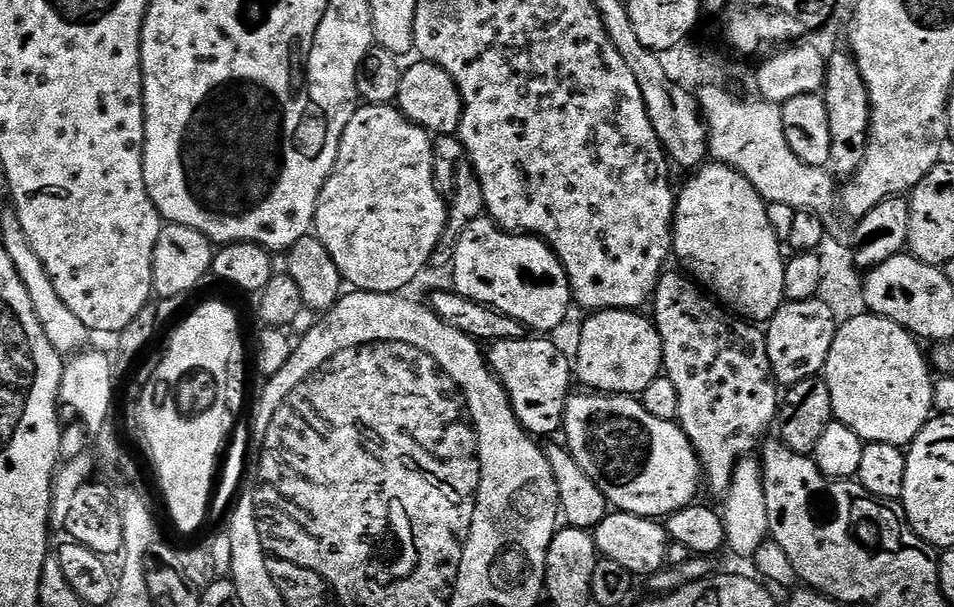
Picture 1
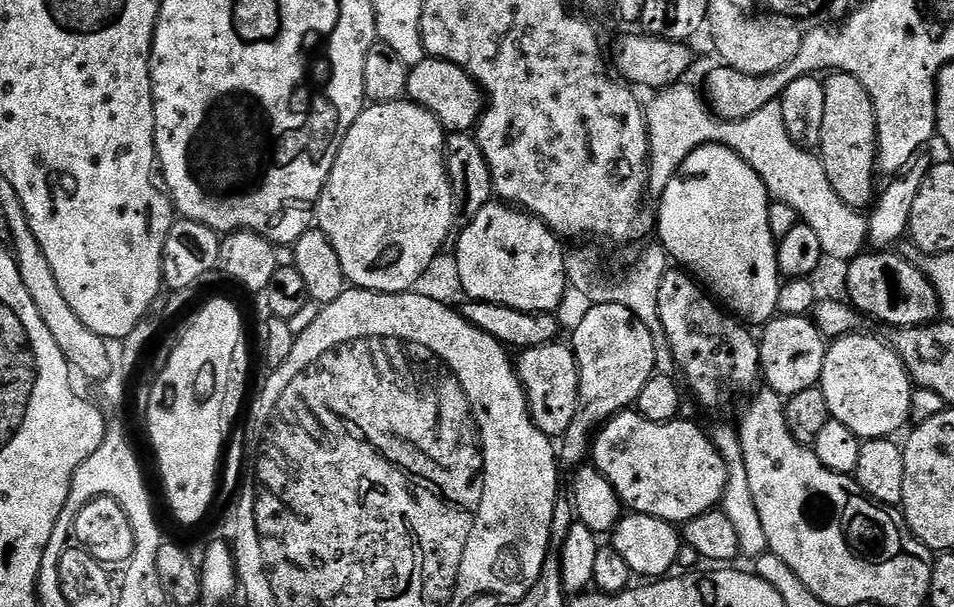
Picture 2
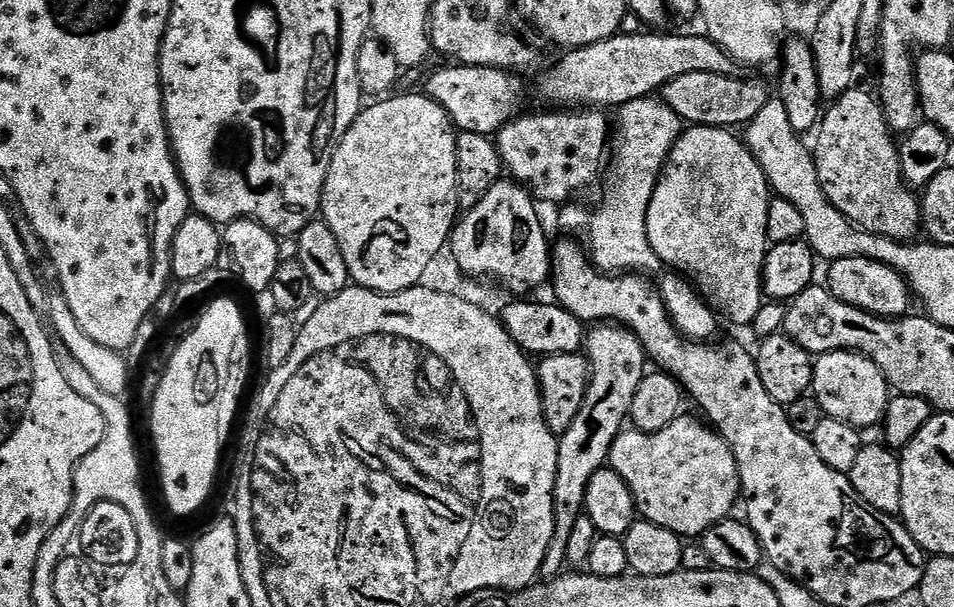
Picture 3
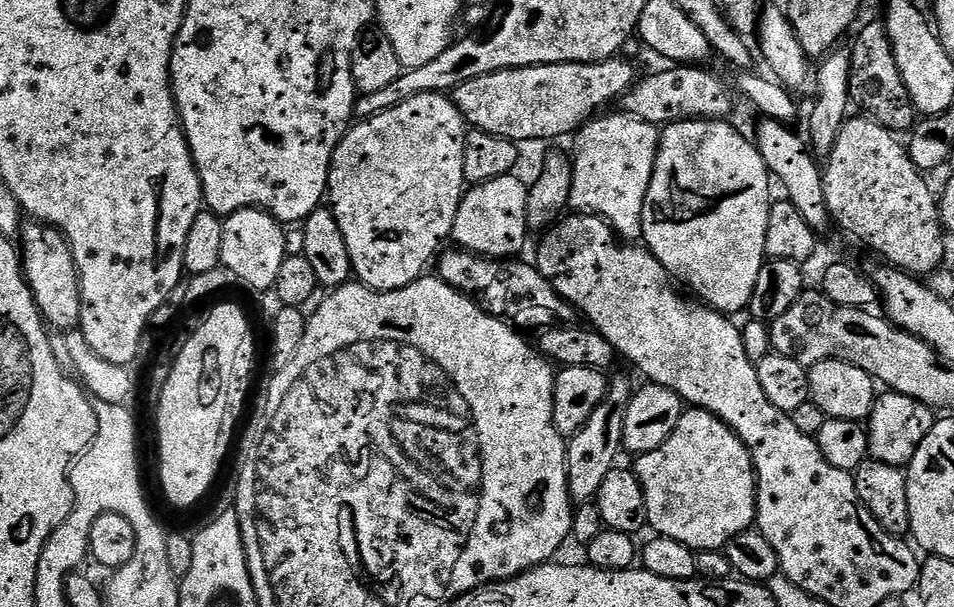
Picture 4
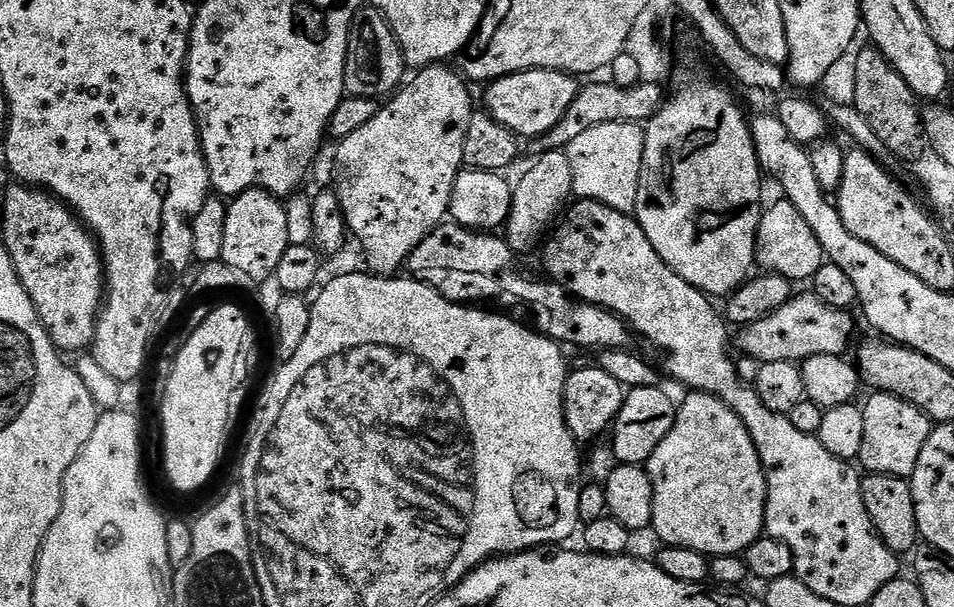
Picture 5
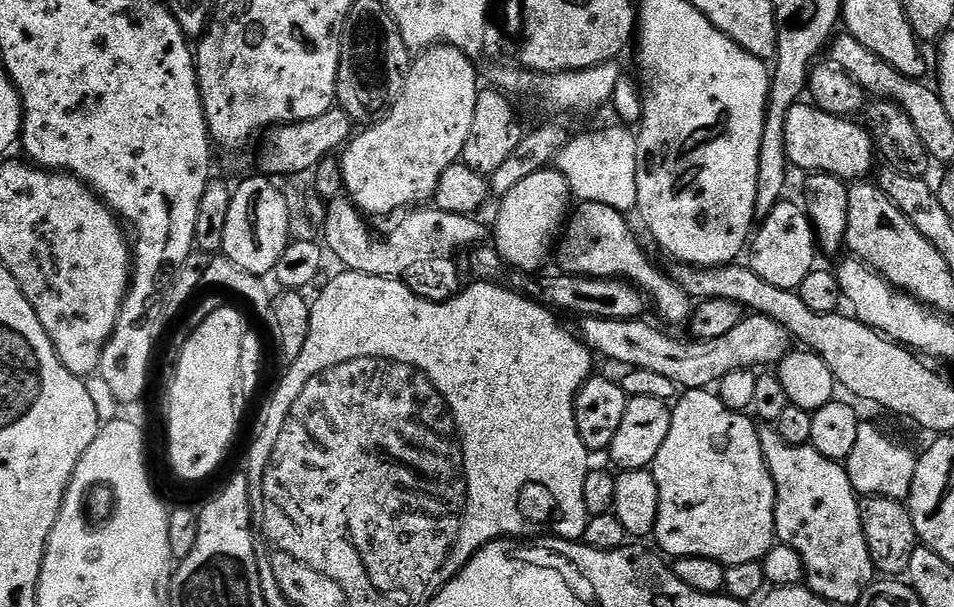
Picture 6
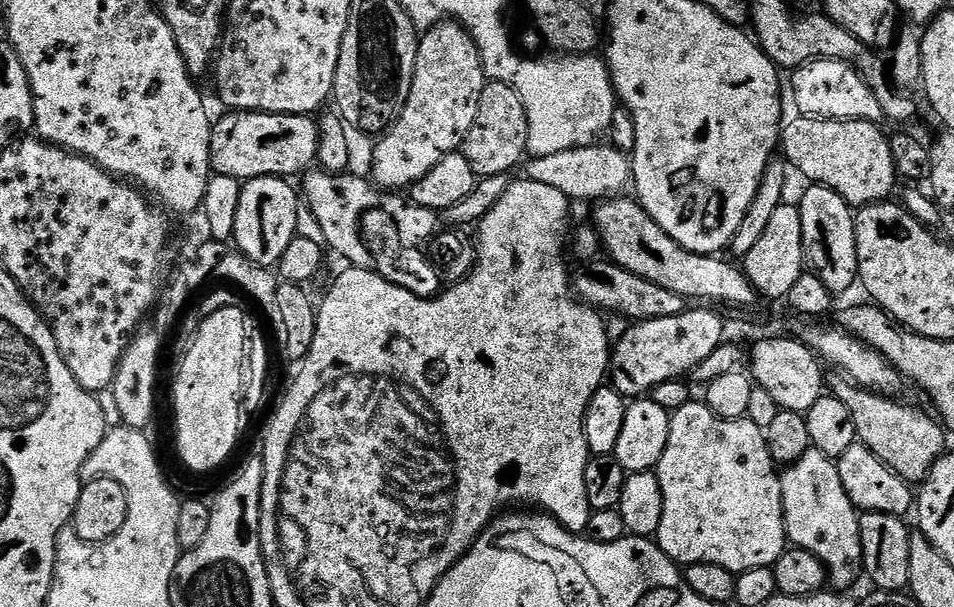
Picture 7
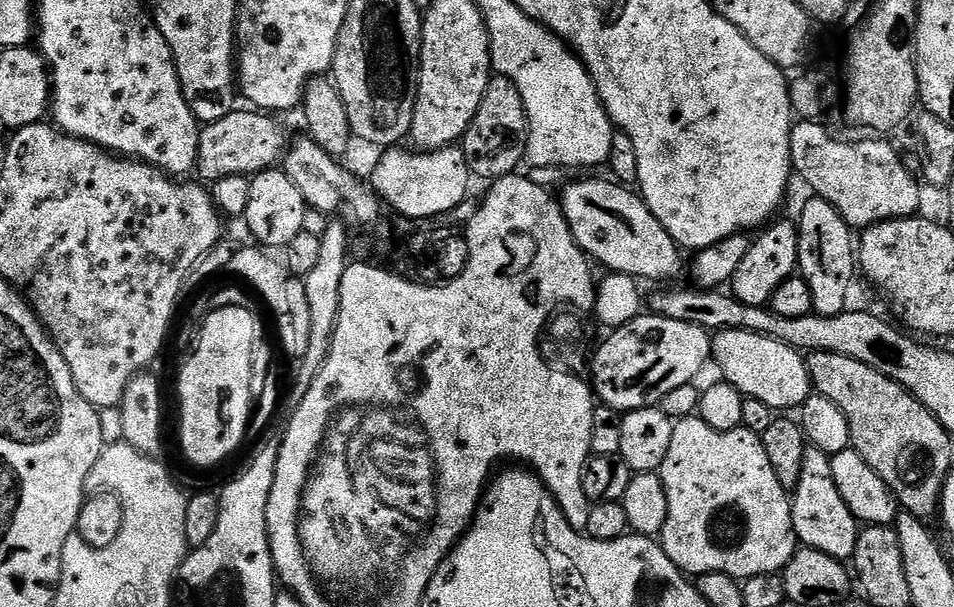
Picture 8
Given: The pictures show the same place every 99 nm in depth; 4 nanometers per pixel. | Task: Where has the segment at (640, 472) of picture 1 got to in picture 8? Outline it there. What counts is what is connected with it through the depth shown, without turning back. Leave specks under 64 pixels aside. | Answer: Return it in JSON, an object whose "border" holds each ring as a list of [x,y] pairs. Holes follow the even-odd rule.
{"border":[[[698,415],[677,420],[672,425],[670,450],[666,450],[666,458],[662,462],[658,475],[666,490],[666,502],[668,503],[666,526],[662,533],[662,547],[664,553],[680,567],[681,572],[689,577],[695,578],[702,574],[730,574],[735,580],[743,582],[758,574],[783,573],[790,558],[797,552],[798,541],[792,521],[792,502],[789,489],[784,488],[782,482],[778,482],[778,477],[775,476],[774,469],[770,466],[770,458],[766,458],[766,446],[762,446],[759,435],[750,429],[741,426],[729,432],[719,432],[711,429],[706,422],[700,420]]]}

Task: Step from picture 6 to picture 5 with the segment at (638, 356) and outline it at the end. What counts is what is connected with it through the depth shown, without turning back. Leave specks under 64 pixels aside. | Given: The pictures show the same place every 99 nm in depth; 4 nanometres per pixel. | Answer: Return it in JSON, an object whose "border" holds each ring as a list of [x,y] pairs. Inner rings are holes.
{"border":[[[520,278],[516,282],[516,294],[520,301],[534,307],[534,326],[541,335],[546,335],[556,343],[564,346],[590,348],[596,351],[612,351],[629,349],[634,341],[634,334],[620,316],[606,308],[594,304],[577,301],[571,293],[553,280],[534,282],[528,278]],[[815,294],[793,295],[778,310],[758,322],[747,325],[740,336],[740,352],[766,362],[803,362],[815,356],[844,356],[856,324],[852,312],[826,306]]]}

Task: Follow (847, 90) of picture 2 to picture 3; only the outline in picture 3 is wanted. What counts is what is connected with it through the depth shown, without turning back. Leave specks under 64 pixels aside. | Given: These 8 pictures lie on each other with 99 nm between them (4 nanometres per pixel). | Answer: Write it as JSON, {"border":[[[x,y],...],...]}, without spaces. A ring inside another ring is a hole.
{"border":[[[854,86],[827,105],[819,132],[816,148],[814,144],[818,182],[832,205],[865,232],[891,240],[915,241],[922,232],[922,200],[904,182],[900,150],[879,99]]]}

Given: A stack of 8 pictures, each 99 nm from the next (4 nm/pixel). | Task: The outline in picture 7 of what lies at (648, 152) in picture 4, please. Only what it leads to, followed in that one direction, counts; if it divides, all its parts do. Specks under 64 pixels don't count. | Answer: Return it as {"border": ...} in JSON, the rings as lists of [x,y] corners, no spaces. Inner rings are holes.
{"border":[[[597,142],[574,150],[562,150],[562,154],[532,156],[523,165],[522,172],[529,180],[554,186],[554,190],[562,190],[562,194],[566,194],[572,202],[576,200],[599,202],[616,198],[623,193],[620,191],[630,184],[629,157],[608,142]]]}

